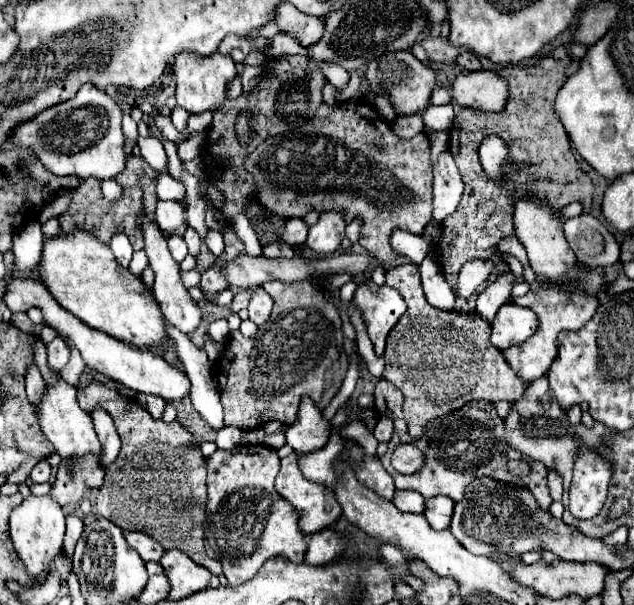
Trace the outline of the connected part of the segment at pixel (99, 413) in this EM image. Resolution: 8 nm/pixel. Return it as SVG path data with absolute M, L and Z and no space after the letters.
M95 408L89 412L91 418L93 418L93 424L95 424L95 432L101 440L101 446L105 448L105 466L111 464L115 458L117 458L117 452L121 448L121 442L119 442L119 434L117 434L117 428L113 424L113 418L109 412L101 410L101 408Z

